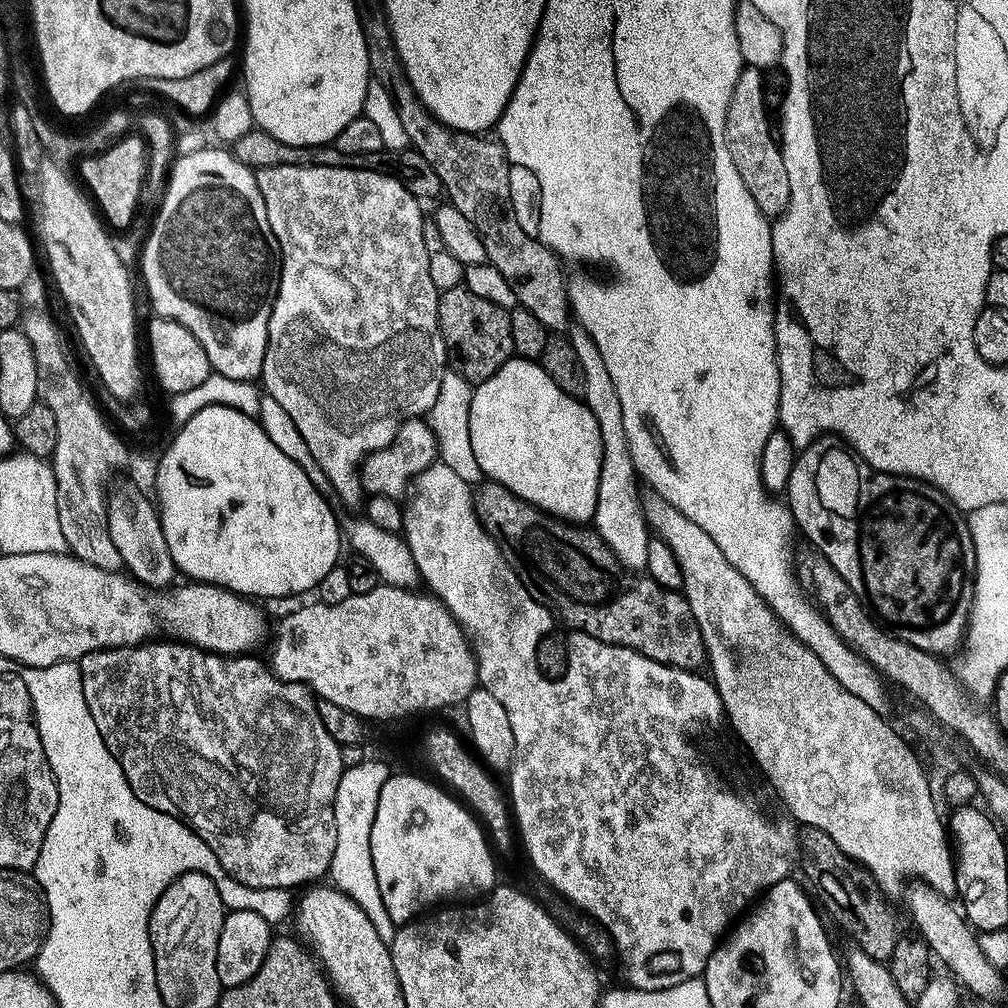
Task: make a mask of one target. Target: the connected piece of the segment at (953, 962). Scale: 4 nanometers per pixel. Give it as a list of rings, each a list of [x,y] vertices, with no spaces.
[[[912,886],[908,892],[908,910],[916,922],[919,939],[928,943],[933,957],[948,967],[947,971],[963,987],[968,987],[976,996],[1000,996],[1004,992],[1004,980],[1000,977],[1001,969],[991,964],[986,958],[981,941],[971,924],[962,915],[961,909],[952,905],[953,901],[935,892],[927,886]]]

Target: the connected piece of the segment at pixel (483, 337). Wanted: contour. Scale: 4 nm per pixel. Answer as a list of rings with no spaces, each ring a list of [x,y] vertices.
[[[467,287],[452,288],[445,291],[440,297],[440,333],[444,335],[446,356],[454,363],[455,371],[459,372],[470,382],[479,382],[493,376],[497,368],[513,355],[512,347],[512,321],[509,313],[486,298],[476,296],[468,291]]]

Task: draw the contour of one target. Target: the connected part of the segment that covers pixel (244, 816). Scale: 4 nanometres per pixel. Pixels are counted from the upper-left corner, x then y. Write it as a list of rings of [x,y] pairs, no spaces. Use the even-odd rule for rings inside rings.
[[[145,642],[131,648],[105,648],[81,656],[78,661],[82,694],[86,698],[86,706],[90,706],[90,718],[94,718],[94,726],[98,726],[98,734],[102,734],[102,742],[106,742],[110,754],[114,754],[118,766],[122,766],[122,774],[126,774],[130,790],[134,790],[134,794],[146,802],[146,806],[177,816],[187,824],[198,834],[198,838],[202,838],[202,842],[206,842],[206,846],[210,846],[210,850],[214,850],[214,858],[222,862],[222,870],[246,886],[296,890],[299,884],[308,886],[319,881],[316,880],[319,876],[327,877],[338,842],[334,802],[346,761],[340,753],[343,752],[342,746],[330,738],[322,722],[317,697],[303,684],[280,679],[267,663],[255,660],[255,655],[217,656],[214,652],[194,648],[187,642],[156,643]]]

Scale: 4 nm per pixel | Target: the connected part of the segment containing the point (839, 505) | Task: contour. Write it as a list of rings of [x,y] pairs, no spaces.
[[[817,438],[803,449],[804,452],[794,459],[786,491],[786,503],[792,513],[797,529],[800,528],[808,535],[808,540],[820,551],[819,555],[827,560],[828,565],[835,570],[852,587],[857,594],[869,592],[880,600],[889,600],[900,611],[900,620],[908,627],[906,639],[915,648],[933,654],[952,652],[964,640],[964,631],[968,628],[968,615],[973,615],[973,581],[976,570],[976,547],[972,541],[972,530],[969,521],[965,519],[959,508],[948,499],[944,493],[933,488],[931,484],[911,478],[881,474],[875,468],[865,464],[859,456],[853,454],[847,447],[841,446],[832,438]]]

